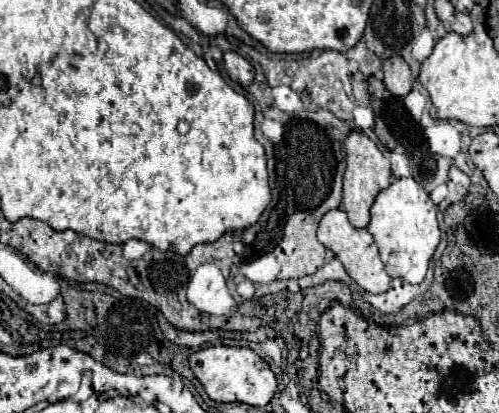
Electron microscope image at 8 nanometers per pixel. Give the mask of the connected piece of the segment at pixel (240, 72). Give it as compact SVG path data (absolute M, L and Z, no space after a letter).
M225 52L225 56L223 56L223 66L225 66L229 78L235 80L235 82L239 82L241 86L253 84L253 80L255 80L255 70L253 70L253 66L251 66L243 56L239 56L239 54L235 54L235 52Z

